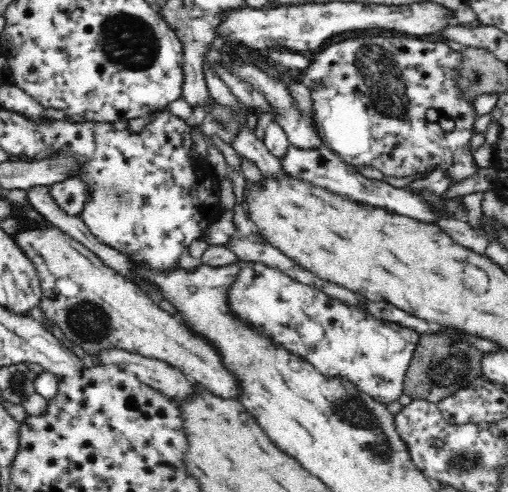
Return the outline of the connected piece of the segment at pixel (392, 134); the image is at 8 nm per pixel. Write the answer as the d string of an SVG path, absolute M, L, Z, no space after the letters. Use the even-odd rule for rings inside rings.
M406 35L404 37L373 36L348 38L326 46L326 49L315 54L313 62L301 72L301 75L303 77L302 82L311 88L312 99L315 102L316 120L318 120L318 125L320 125L320 130L322 130L322 135L324 135L324 144L334 150L344 161L356 168L371 165L388 177L408 177L419 172L429 173L435 168L447 167L453 179L458 180L474 175L479 167L472 152L467 149L470 138L475 134L473 123L477 116L474 112L474 105L466 102L462 98L462 94L456 90L455 79L453 79L456 65L458 65L458 52L452 50L446 42L428 42L420 40L418 37L408 38ZM442 119L452 119L454 121L454 129L452 131L442 129L442 125L440 125Z

